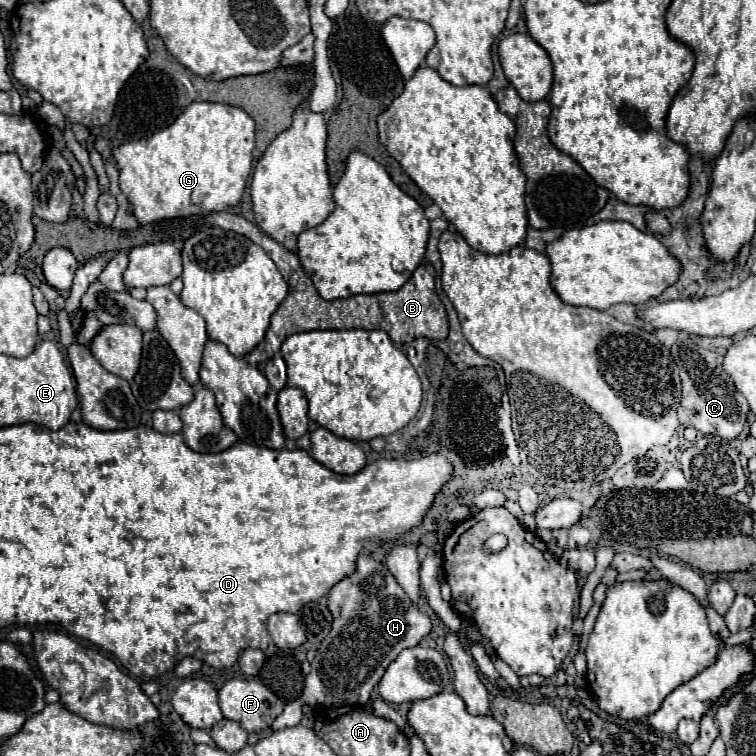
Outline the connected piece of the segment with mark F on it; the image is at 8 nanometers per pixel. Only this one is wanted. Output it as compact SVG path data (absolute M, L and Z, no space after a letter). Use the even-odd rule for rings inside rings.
M228 680L218 690L218 704L224 718L238 722L248 732L264 732L284 710L284 702L262 682Z

